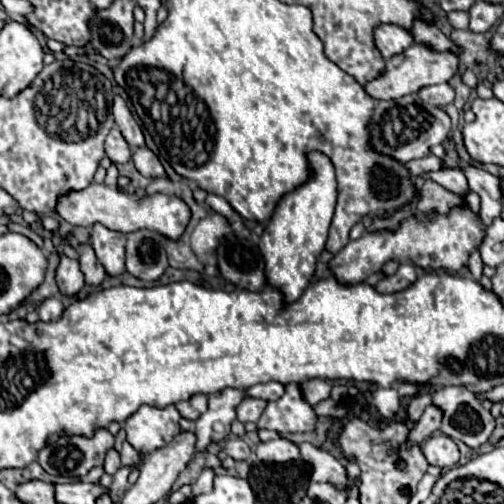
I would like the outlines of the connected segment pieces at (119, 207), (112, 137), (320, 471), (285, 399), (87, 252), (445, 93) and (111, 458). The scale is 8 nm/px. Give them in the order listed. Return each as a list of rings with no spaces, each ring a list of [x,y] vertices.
[[[91,183],[83,191],[73,191],[67,197],[61,197],[57,203],[57,213],[71,225],[91,227],[93,223],[103,223],[105,227],[121,233],[131,233],[139,229],[157,231],[159,235],[177,241],[191,219],[191,209],[175,195],[165,193],[153,193],[153,195],[139,195],[139,193],[127,193],[123,189],[109,189],[107,185],[95,185]]]
[[[113,127],[111,133],[109,133],[107,139],[105,139],[105,153],[107,153],[107,157],[109,157],[115,165],[127,163],[127,161],[131,159],[131,149],[129,149],[127,141],[123,139],[123,135],[121,135],[121,131],[119,131],[117,127]]]
[[[301,443],[299,447],[301,447],[303,459],[313,465],[313,473],[311,473],[313,481],[331,483],[339,491],[353,489],[353,487],[359,489],[359,485],[361,485],[359,477],[349,477],[345,465],[339,459],[335,459],[331,453],[323,451],[319,447],[313,447],[311,443]]]
[[[289,383],[285,395],[277,401],[271,401],[261,419],[257,421],[259,429],[273,429],[279,435],[287,433],[307,433],[313,431],[317,415],[313,407],[303,399],[299,385]]]
[[[83,243],[83,245],[79,245],[77,251],[79,251],[79,265],[81,265],[81,273],[85,275],[85,283],[99,285],[105,277],[105,269],[97,261],[93,247],[89,243]]]
[[[439,83],[439,85],[429,85],[429,87],[423,87],[419,91],[419,97],[429,103],[429,105],[435,105],[435,107],[445,107],[449,103],[453,103],[455,99],[455,91],[449,83]]]
[[[109,449],[107,455],[105,455],[105,463],[103,463],[103,469],[107,475],[115,475],[115,471],[121,467],[121,461],[119,461],[119,453],[115,449]]]

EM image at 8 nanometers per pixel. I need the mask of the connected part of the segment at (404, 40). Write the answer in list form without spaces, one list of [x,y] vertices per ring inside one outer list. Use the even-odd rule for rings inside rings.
[[[377,25],[373,31],[373,39],[377,49],[385,59],[405,51],[409,45],[413,45],[413,37],[407,29],[401,29],[399,25]]]

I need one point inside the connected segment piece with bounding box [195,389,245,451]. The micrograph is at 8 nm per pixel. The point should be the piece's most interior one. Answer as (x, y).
(215, 425)

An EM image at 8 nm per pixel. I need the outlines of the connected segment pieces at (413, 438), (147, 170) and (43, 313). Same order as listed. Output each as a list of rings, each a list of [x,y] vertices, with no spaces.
[[[429,405],[419,423],[411,429],[409,443],[421,443],[439,429],[441,429],[441,409],[437,409],[437,405]]]
[[[137,149],[137,151],[133,153],[133,163],[135,163],[137,171],[139,171],[143,177],[149,177],[149,179],[165,177],[163,165],[159,163],[157,155],[151,153],[149,149]]]
[[[47,297],[39,307],[37,307],[39,319],[41,321],[55,321],[63,313],[63,303],[57,297]]]

